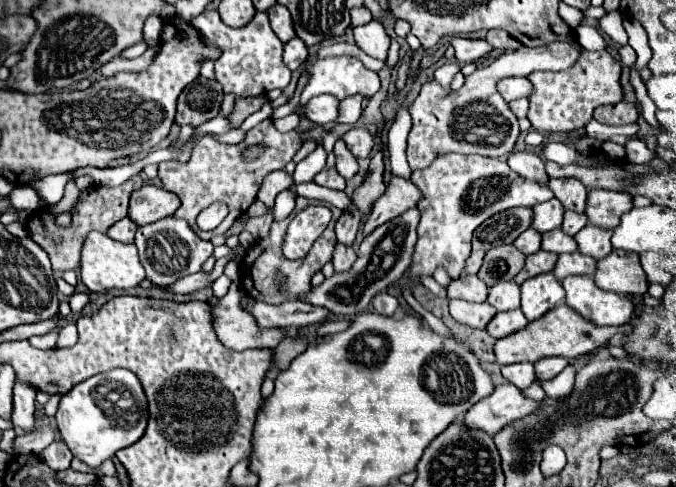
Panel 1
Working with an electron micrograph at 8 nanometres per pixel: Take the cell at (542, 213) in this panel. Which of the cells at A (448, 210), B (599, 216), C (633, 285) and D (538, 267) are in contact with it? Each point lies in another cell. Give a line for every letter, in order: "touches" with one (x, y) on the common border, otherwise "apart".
A: touches (543, 201)
B: apart
C: apart
D: apart

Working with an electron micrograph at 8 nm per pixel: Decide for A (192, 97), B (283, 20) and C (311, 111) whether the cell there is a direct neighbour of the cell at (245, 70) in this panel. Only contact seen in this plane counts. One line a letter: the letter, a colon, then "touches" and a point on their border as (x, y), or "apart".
A: touches (221, 85)
B: touches (272, 29)
C: apart

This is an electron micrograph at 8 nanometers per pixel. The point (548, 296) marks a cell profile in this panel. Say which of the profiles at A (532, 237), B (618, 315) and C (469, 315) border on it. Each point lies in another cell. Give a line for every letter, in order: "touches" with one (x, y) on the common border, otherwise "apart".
A: apart
B: touches (564, 291)
C: apart

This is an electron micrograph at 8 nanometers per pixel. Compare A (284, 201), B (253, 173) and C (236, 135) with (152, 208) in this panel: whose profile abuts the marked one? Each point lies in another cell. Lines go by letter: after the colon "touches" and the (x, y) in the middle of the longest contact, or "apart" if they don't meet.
A: apart
B: touches (176, 195)
C: apart

